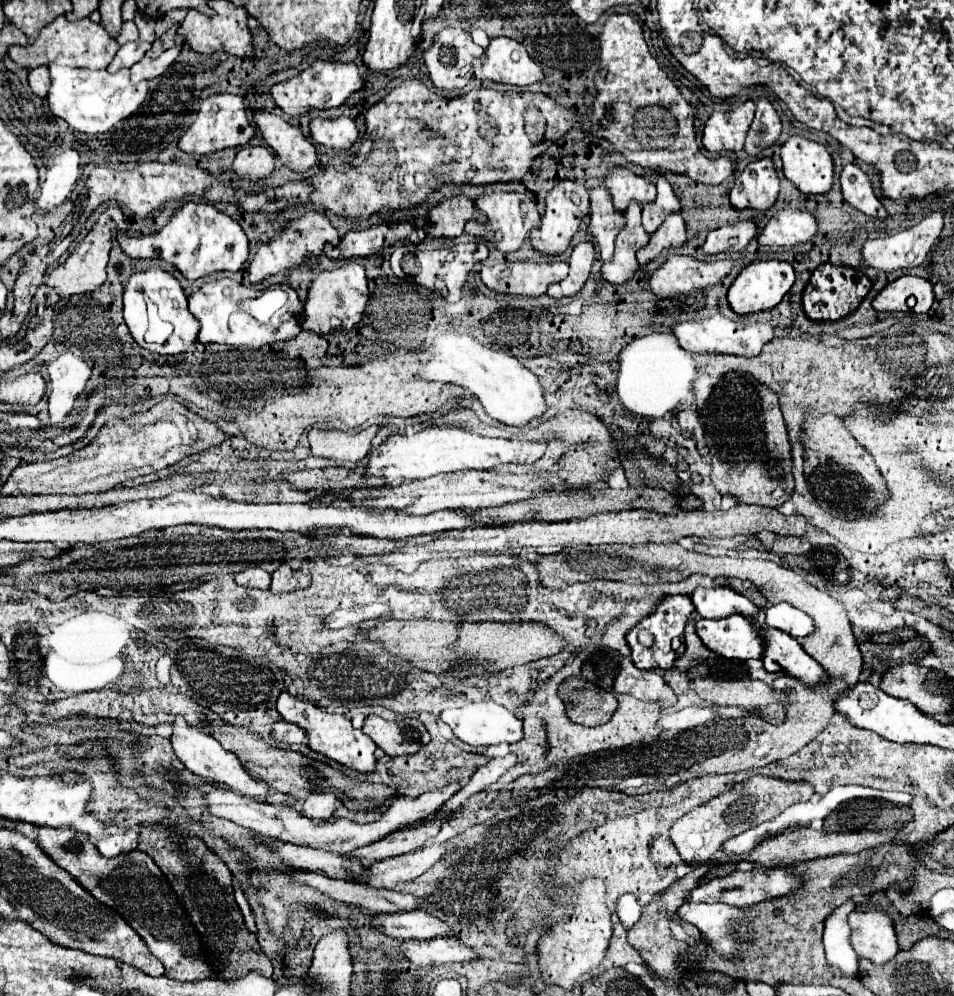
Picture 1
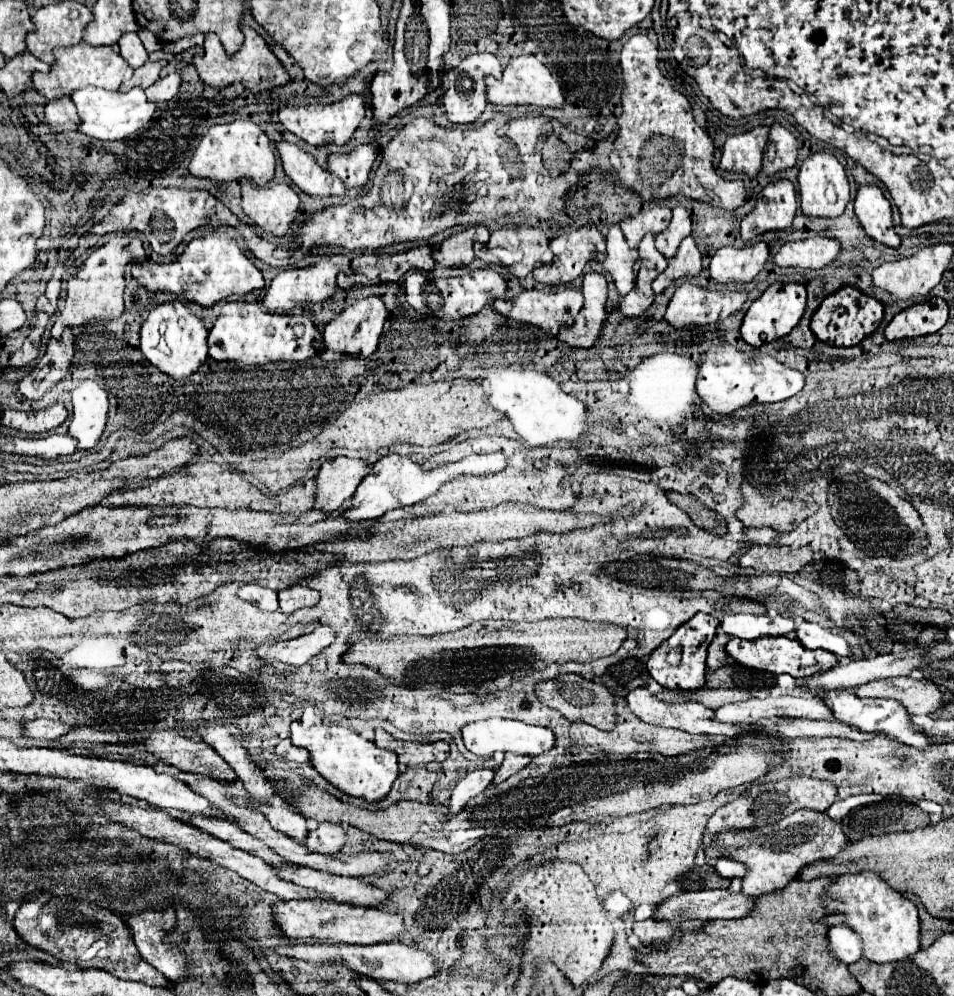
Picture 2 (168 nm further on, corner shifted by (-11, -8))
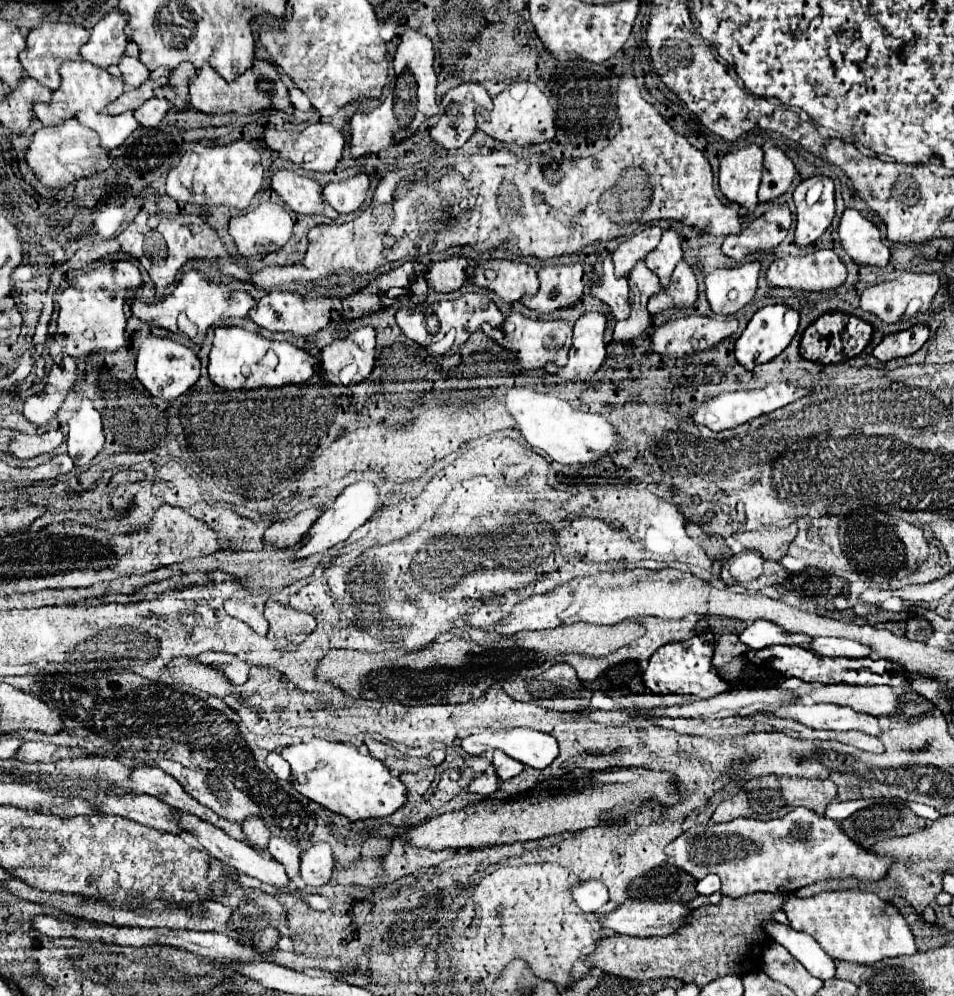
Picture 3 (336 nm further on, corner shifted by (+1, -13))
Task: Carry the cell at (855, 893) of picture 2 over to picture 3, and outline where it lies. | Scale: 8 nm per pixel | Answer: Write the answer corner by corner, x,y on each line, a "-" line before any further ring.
847,888
821,892
811,898
793,896
783,910
795,930
811,934
835,960
871,966
889,956
909,956
917,952
913,932
901,912
893,904
881,900
875,892

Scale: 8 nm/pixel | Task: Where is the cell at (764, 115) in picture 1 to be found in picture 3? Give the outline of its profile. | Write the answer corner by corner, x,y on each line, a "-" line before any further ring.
771,142
763,144
763,152
765,152
765,162
763,162
763,178
759,186
759,200
767,202
787,192
795,176
795,166
789,160
789,156
781,148
773,146

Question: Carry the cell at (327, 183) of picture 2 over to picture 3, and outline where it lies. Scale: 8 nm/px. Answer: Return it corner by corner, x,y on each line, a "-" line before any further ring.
279,168
271,176
271,188
283,198
283,202
299,214
323,214
323,186
307,176
299,176
293,170

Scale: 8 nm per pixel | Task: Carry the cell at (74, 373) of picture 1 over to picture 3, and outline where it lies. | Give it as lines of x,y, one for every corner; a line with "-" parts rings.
83,400
81,408
69,420
67,454
73,458
77,468
83,468
101,452
103,442
105,436
101,428
101,414
89,400

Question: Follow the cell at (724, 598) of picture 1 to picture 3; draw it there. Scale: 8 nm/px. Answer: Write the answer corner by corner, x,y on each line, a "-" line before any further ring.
757,620
757,622
749,624
743,632
739,632
739,640
753,650
761,650
761,648
775,646
775,644
799,644
801,646
801,644
809,642
809,636
791,634
791,632
783,630
781,626
777,626
775,622

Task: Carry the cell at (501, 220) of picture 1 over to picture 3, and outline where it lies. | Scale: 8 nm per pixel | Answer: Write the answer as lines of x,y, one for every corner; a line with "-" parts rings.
493,258
477,264
469,278
477,286
493,290
505,302
517,302
525,292
535,294
539,288
535,266
507,258

